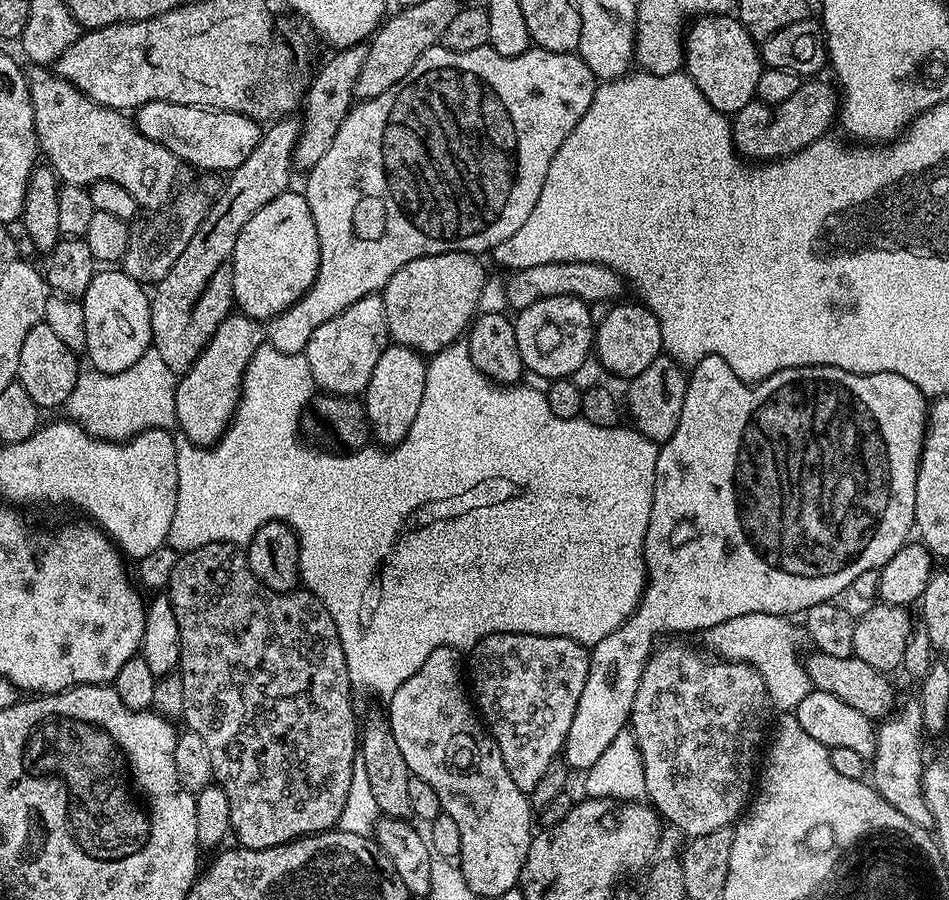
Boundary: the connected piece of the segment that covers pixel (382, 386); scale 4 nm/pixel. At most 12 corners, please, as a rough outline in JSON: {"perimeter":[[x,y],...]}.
{"perimeter":[[389,343],[364,409],[377,445],[410,434],[422,406],[421,353]]}

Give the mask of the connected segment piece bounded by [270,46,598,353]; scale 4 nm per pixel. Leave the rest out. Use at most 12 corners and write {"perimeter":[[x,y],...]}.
{"perimeter":[[435,46],[302,188],[322,322],[534,210],[596,75]]}

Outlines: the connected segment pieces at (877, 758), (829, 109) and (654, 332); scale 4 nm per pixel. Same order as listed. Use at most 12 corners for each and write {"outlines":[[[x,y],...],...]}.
{"outlines":[[[919,699],[876,728],[870,783],[898,814],[933,827],[924,797]],[[808,78],[786,102],[754,98],[730,120],[732,145],[775,162],[821,139],[838,92]],[[616,302],[594,328],[594,355],[624,382],[662,354],[658,318]]]}

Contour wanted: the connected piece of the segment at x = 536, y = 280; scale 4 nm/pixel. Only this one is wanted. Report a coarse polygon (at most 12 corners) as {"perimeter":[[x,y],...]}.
{"perimeter":[[546,262],[513,271],[507,307],[573,296],[615,301],[623,276],[594,262]]}

